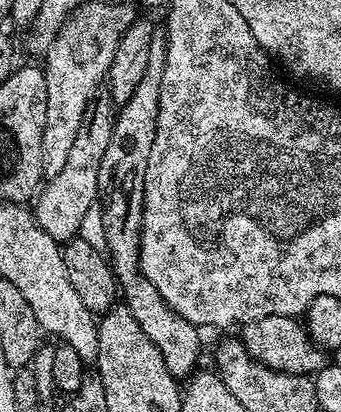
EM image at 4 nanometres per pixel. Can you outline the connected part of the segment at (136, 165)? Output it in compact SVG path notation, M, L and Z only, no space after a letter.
M155 34L151 38L148 66L143 78L140 79L140 84L136 86L126 104L117 109L112 138L108 142L108 150L104 150L104 159L100 161L98 190L104 218L106 248L112 257L112 267L120 285L121 295L123 297L126 295L124 303L132 310L136 322L140 322L140 330L144 330L144 334L148 334L148 338L156 342L160 354L164 354L164 366L168 366L171 375L175 378L186 378L199 367L198 351L202 348L201 342L198 341L199 329L167 306L165 298L158 293L158 285L147 280L138 266L142 214L136 209L144 202L148 158L152 142L156 142L160 78L164 74L165 57L165 39Z

